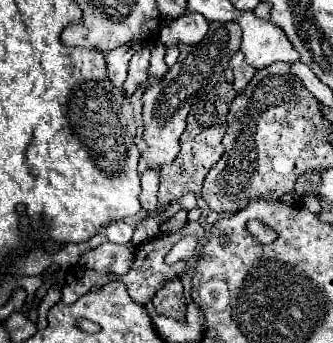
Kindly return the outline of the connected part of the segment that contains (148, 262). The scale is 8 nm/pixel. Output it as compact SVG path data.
M188 221L188 223L186 223L178 233L168 233L168 235L164 235L164 237L156 237L156 239L152 239L152 241L144 243L142 247L136 249L132 269L130 269L126 275L118 277L120 281L124 281L124 285L126 285L128 293L130 293L130 297L132 297L136 303L140 303L140 305L150 303L152 297L156 295L156 289L158 289L158 287L162 287L168 279L180 277L180 273L186 271L186 263L184 263L184 261L178 261L178 263L174 263L174 265L166 265L166 263L164 263L166 253L174 247L174 243L178 243L178 241L180 241L182 237L186 237L186 235L194 235L194 237L198 237L198 239L204 239L206 233L204 233L204 229L202 229L200 223Z

